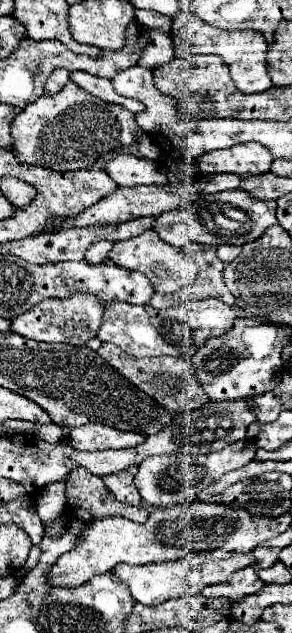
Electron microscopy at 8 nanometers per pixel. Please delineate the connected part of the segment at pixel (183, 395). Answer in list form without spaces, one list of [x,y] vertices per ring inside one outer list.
[[[103,343],[103,347],[99,349],[99,355],[105,361],[109,361],[135,387],[145,391],[151,399],[155,399],[159,405],[163,405],[169,411],[193,411],[197,407],[203,407],[207,401],[211,401],[207,397],[207,393],[201,389],[191,361],[185,357],[161,355],[161,357],[153,357],[153,359],[135,359],[113,343]]]

